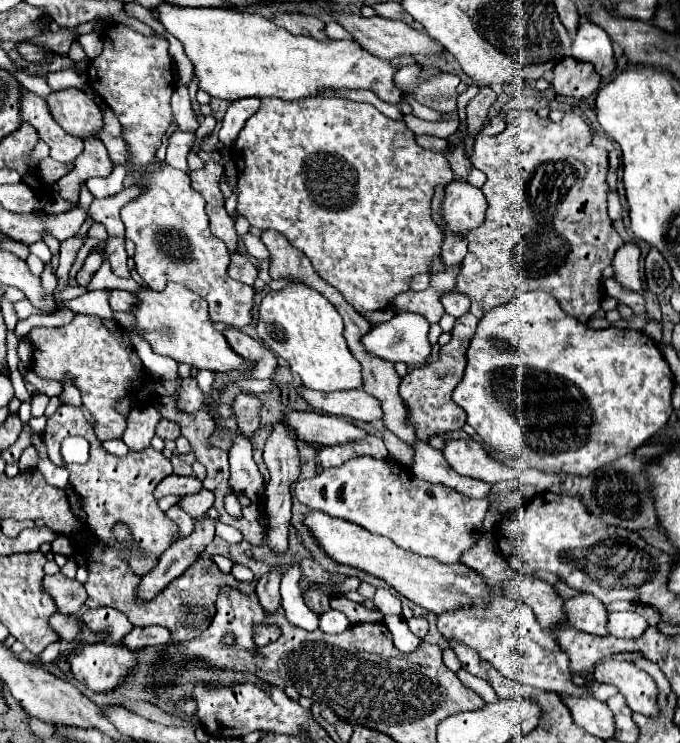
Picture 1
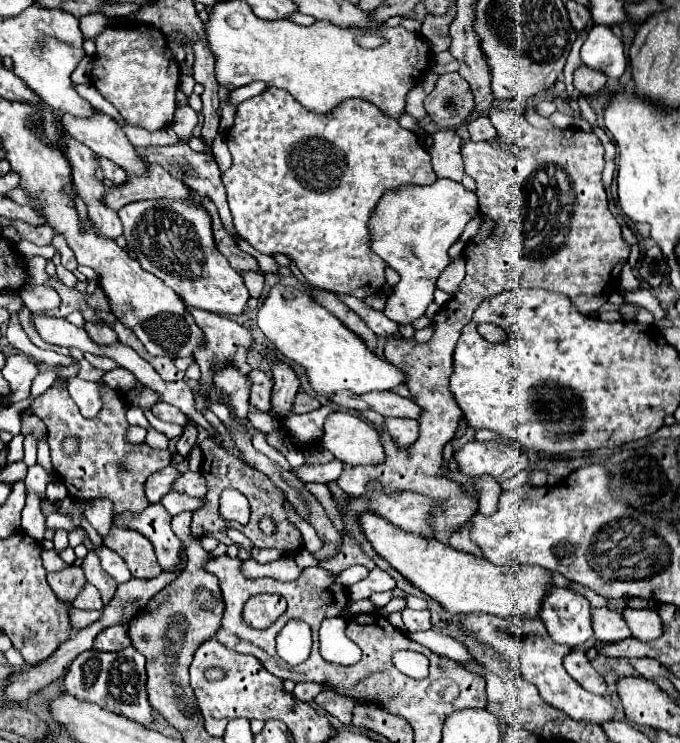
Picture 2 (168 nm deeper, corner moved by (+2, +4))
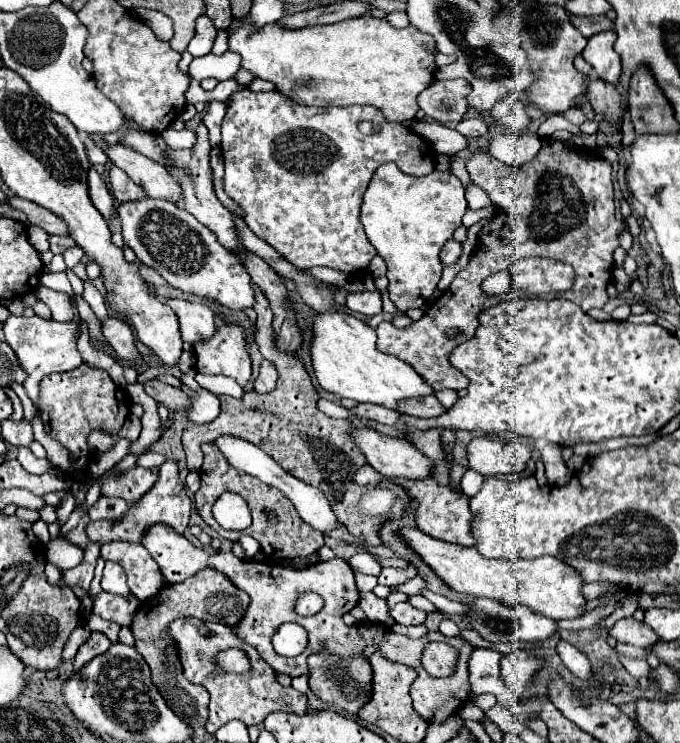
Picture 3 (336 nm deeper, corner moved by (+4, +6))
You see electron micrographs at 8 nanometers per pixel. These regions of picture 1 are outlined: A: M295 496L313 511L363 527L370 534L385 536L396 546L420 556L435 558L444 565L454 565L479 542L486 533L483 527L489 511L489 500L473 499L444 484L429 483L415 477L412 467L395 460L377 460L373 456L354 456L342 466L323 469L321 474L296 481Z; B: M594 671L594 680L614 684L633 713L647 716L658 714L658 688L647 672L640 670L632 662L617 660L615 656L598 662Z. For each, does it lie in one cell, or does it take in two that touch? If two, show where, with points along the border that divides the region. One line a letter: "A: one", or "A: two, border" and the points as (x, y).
A: one
B: one

